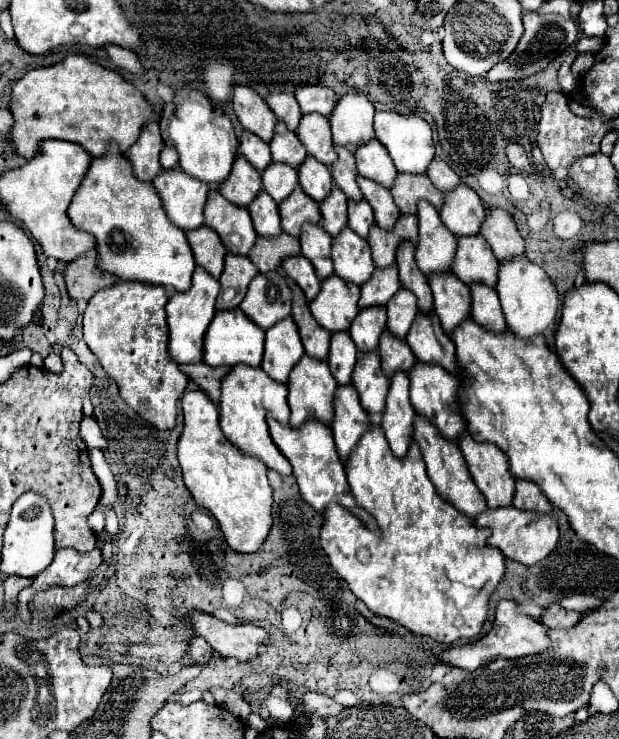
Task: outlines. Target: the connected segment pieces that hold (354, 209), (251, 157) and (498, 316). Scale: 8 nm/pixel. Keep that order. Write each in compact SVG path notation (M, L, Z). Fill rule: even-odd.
M366 200L348 202L348 228L352 228L360 238L368 238L370 228L374 226L374 212Z
M244 132L242 138L240 138L240 154L260 172L272 162L268 144L262 142L256 134L250 134L250 132Z
M474 286L472 292L472 318L484 330L494 334L504 334L508 324L504 320L498 294L494 290L486 290L486 286Z

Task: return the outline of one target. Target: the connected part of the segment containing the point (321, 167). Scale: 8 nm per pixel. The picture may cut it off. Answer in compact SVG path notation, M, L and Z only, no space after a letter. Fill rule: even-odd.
M308 156L308 160L298 168L298 180L302 190L316 202L322 202L334 188L328 166L312 156Z

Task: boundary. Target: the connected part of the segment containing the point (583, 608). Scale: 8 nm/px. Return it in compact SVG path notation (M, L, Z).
M578 594L578 596L566 596L560 600L560 606L568 608L568 610L578 610L578 612L588 612L590 608L596 608L600 606L602 602L594 596L588 596L588 594Z

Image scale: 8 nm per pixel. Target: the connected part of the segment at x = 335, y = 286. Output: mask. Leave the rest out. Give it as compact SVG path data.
M336 274L322 282L322 288L314 302L310 302L310 312L316 322L330 334L348 332L352 320L358 314L360 286L342 282Z

